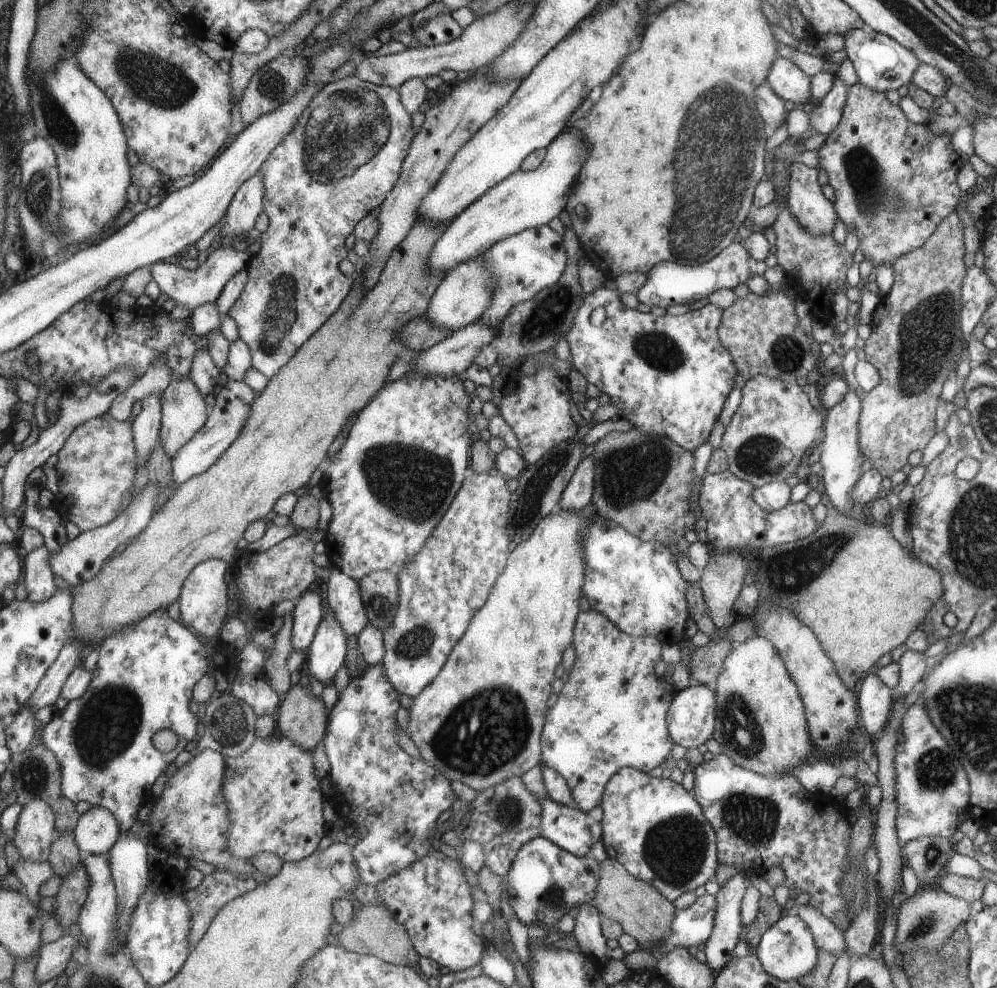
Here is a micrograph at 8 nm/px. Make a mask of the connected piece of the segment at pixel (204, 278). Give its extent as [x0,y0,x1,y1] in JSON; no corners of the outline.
[150,246,249,314]

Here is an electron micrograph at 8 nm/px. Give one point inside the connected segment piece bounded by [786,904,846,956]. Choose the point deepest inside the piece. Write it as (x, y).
(826, 936)

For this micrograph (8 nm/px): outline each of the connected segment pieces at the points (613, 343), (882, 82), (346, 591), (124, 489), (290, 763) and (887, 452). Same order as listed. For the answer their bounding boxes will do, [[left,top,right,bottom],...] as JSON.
[[564,287,735,453],[843,29,920,93],[325,568,368,637],[52,413,138,532],[225,736,325,862],[856,211,967,478]]

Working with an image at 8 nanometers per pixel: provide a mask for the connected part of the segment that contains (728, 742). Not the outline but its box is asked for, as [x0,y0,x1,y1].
[711,634,811,775]

